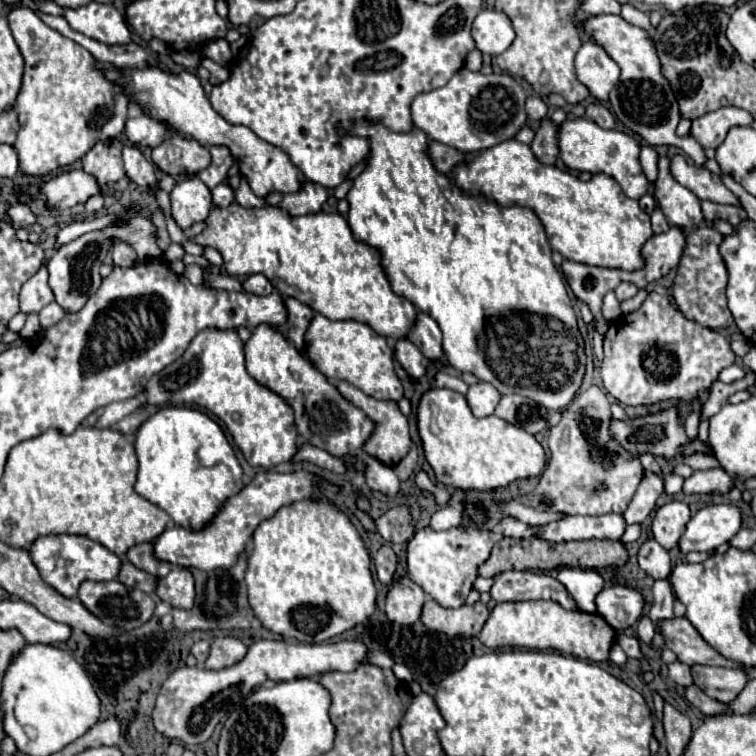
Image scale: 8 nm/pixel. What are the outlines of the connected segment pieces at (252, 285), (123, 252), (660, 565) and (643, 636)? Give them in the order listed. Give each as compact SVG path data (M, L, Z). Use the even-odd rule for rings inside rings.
M250 275L242 281L242 289L254 295L270 295L274 291L272 283L264 275Z
M118 243L112 249L112 259L114 259L114 265L118 265L118 267L130 267L130 265L136 263L138 257L136 257L136 253L134 253L134 249L130 245Z
M648 539L640 547L640 551L638 551L638 563L640 563L640 567L652 579L668 579L668 575L672 571L672 563L670 563L668 551L662 545L658 545L654 539Z
M642 615L640 621L638 621L638 627L636 627L636 633L638 633L638 639L646 645L652 647L652 639L656 635L656 629L654 629L654 623L650 621L648 615Z

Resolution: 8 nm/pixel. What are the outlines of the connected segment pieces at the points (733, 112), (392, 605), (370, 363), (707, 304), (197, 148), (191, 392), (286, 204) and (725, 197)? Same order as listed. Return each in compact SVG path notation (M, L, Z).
M720 107L692 121L690 135L702 145L702 149L716 149L724 141L726 133L734 125L750 125L754 119L748 111L738 107Z
M400 577L392 583L386 595L386 615L390 621L400 625L412 625L420 619L426 593L408 577Z
M316 313L304 335L302 357L306 357L330 381L344 379L374 399L400 401L404 395L402 383L394 371L392 349L388 347L386 339L374 333L366 323L330 321L324 315Z
M708 225L698 227L692 233L688 233L684 253L680 257L678 271L672 281L672 297L674 297L678 311L690 321L696 321L698 325L704 325L710 329L726 329L734 325L732 313L726 305L728 271L718 253L720 243L722 243L722 235Z
M168 135L158 147L152 149L152 161L168 175L196 173L210 165L210 153L198 141L182 135Z
M204 329L196 335L196 339L190 341L188 349L184 351L184 355L180 359L176 359L172 365L168 365L166 369L162 369L160 373L152 375L148 385L144 387L146 393L146 403L142 407L148 405L180 405L186 403L190 407L204 407L210 413L214 413L230 431L234 443L240 447L240 451L244 453L246 461L252 467L272 467L284 461L290 461L292 455L296 453L296 427L294 427L294 411L292 407L278 397L276 393L272 393L270 389L258 385L246 371L244 367L244 351L242 351L244 343L240 341L236 331L220 331L220 329Z
M304 181L298 193L270 193L266 197L266 203L270 207L280 207L292 213L292 217L298 217L298 215L322 211L326 205L326 199L328 199L328 191L322 185Z
M678 153L670 157L670 173L680 185L690 189L700 201L708 199L714 203L740 205L738 197L730 189L726 189L726 185L722 183L718 175L710 173L708 169L698 169L698 167L688 165L686 159Z

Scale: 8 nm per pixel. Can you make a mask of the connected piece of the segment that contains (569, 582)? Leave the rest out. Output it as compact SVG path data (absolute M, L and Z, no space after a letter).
M564 567L558 571L556 579L566 587L566 591L574 597L578 603L578 609L582 611L596 611L594 597L604 587L604 579L592 571L592 569L580 569L580 567Z

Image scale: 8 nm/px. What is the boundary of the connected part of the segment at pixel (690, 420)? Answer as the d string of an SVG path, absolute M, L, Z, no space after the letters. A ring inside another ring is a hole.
M692 411L686 417L686 433L690 439L694 439L698 435L698 423L700 423L700 411Z

